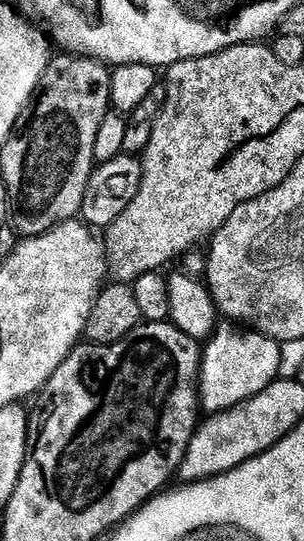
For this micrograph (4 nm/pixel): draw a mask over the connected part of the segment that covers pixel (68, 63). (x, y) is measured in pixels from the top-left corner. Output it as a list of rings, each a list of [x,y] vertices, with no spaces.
[[[57,54],[46,69],[39,91],[48,91],[50,97],[42,97],[44,99],[42,107],[48,107],[52,111],[70,113],[68,129],[80,129],[80,131],[70,131],[68,139],[76,139],[76,141],[66,141],[66,145],[80,145],[80,157],[78,157],[76,171],[70,177],[70,183],[62,189],[60,197],[52,203],[48,213],[44,217],[40,217],[34,225],[26,225],[28,237],[46,233],[57,227],[59,223],[75,220],[79,216],[88,182],[97,166],[94,157],[94,143],[98,137],[98,129],[102,125],[102,121],[110,114],[110,108],[113,106],[111,79],[112,71],[105,64],[98,59],[90,59],[82,55]]]

